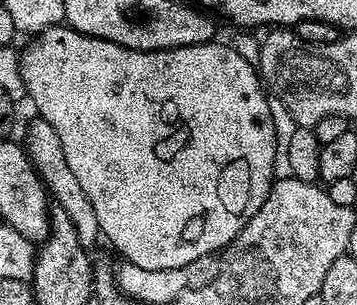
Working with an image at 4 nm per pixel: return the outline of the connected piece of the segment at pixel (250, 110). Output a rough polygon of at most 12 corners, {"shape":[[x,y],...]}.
{"shape":[[20,51],[124,261],[224,251],[275,181],[254,63]]}

